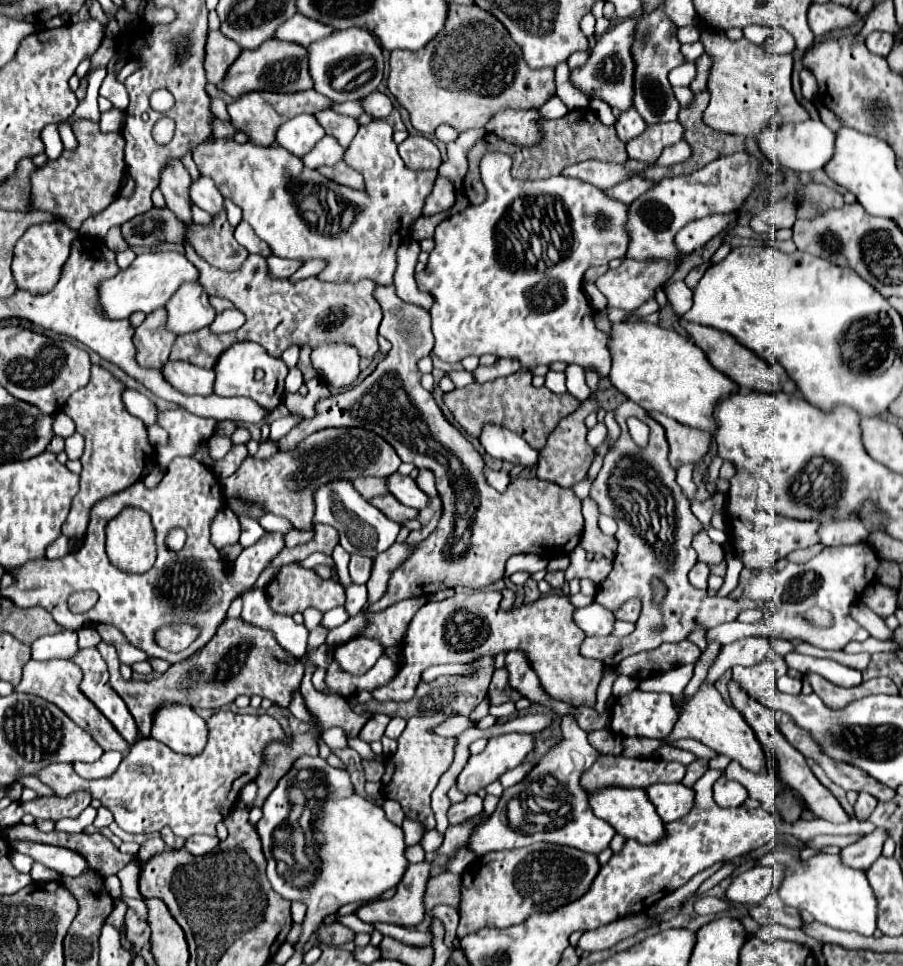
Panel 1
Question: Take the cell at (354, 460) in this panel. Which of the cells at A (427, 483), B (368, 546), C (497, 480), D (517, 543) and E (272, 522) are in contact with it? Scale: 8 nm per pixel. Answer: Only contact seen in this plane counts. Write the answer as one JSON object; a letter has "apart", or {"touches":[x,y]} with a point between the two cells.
{"A":"apart","B":{"touches":[315,488]},"C":"apart","D":{"touches":[349,427]},"E":{"touches":[284,517]}}

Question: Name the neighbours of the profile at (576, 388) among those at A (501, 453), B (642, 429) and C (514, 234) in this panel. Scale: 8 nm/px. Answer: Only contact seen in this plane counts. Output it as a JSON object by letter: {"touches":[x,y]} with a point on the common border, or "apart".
{"A":"apart","B":"apart","C":{"touches":[577,364]}}

